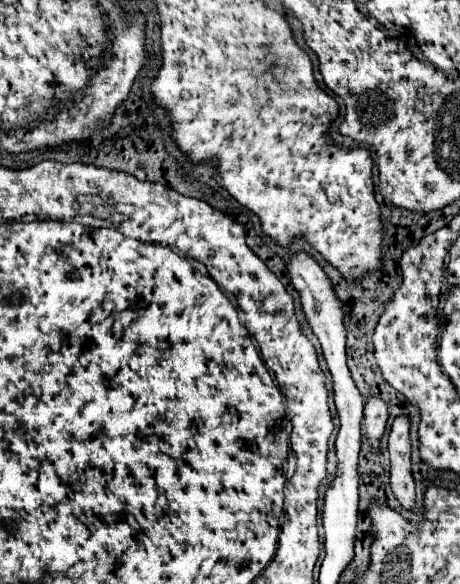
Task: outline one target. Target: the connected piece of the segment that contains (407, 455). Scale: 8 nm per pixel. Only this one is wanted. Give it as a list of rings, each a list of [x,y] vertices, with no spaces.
[[[395,417],[389,433],[389,457],[391,457],[391,489],[405,509],[415,503],[415,483],[411,477],[411,443],[409,443],[409,417]]]

